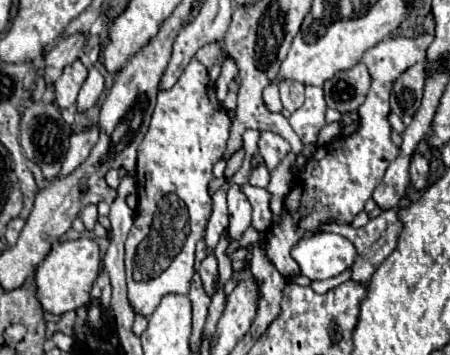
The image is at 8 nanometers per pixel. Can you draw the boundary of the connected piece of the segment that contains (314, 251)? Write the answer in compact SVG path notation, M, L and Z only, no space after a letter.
M320 232L300 240L292 248L292 258L310 280L326 280L342 274L356 260L352 242L334 232Z

